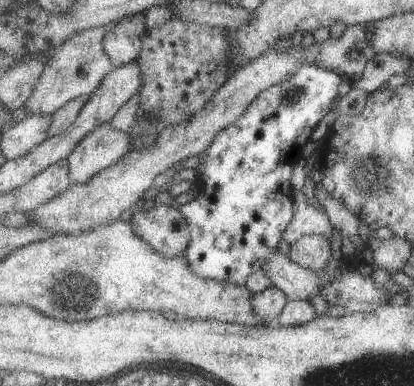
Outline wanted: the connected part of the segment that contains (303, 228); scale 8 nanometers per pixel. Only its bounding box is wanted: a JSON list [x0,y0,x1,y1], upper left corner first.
[283,191,333,245]

